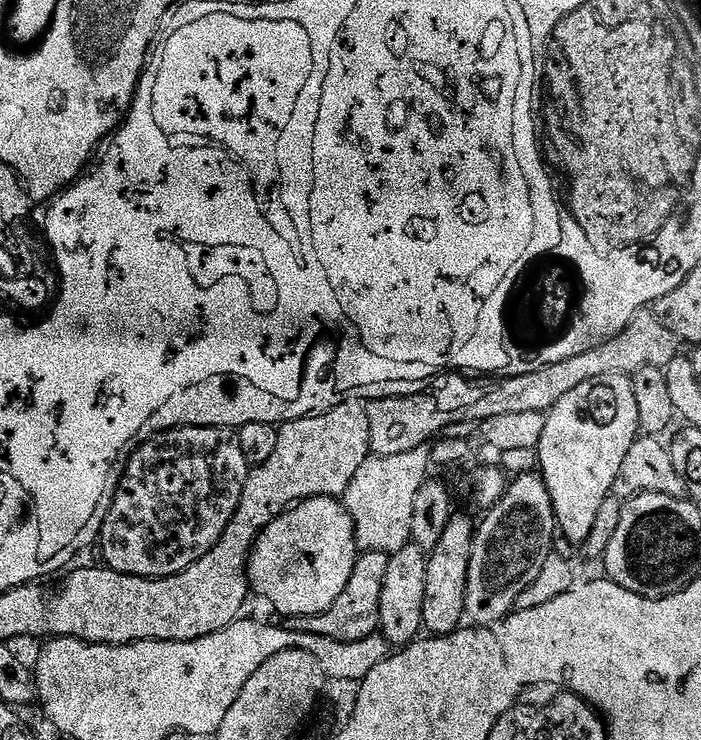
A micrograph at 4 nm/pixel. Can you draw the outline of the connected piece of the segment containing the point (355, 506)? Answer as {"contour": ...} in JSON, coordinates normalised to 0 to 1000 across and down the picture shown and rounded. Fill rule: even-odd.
{"contour":[[[553,622],[526,624],[502,649],[494,666],[495,697],[506,714],[509,736],[521,747],[571,746],[583,739],[588,727],[588,701],[593,693],[593,676],[605,661],[608,645],[599,627],[581,627],[571,622],[558,627]]]}

